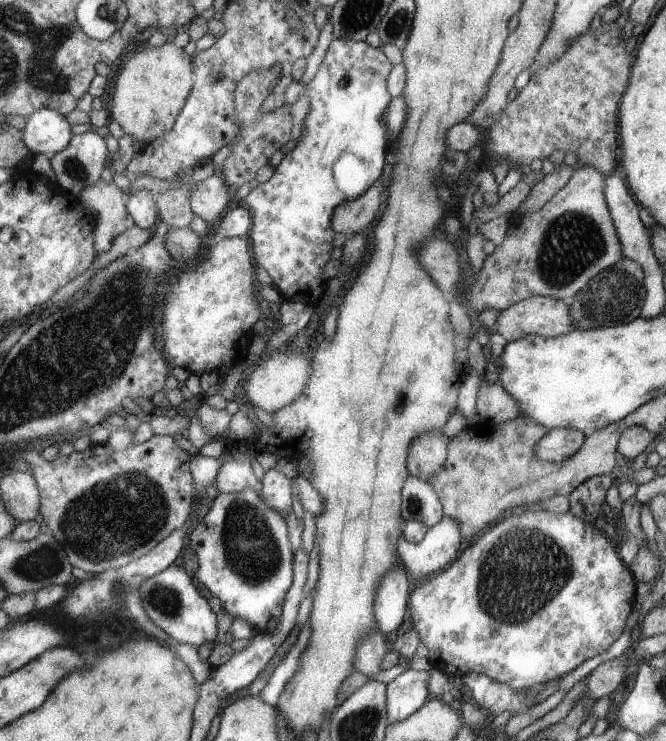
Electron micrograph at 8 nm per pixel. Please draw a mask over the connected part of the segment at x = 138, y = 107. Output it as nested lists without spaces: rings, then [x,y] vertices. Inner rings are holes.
[[[171,39],[158,48],[151,46],[148,41],[136,45],[144,46],[137,47],[118,74],[112,92],[109,120],[115,120],[124,133],[134,140],[150,144],[172,130],[180,110],[191,97],[195,85],[194,58],[176,48]]]

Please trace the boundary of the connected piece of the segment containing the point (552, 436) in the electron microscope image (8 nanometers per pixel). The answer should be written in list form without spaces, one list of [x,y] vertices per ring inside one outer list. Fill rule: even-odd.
[[[568,428],[548,429],[548,433],[536,442],[535,452],[543,461],[562,463],[580,455],[585,441],[586,436],[582,431]]]

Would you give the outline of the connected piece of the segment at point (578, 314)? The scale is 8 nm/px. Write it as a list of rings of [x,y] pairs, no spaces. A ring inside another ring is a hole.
[[[623,258],[612,269],[592,278],[590,284],[576,294],[570,304],[574,329],[594,330],[598,328],[626,325],[640,317],[643,311],[647,288],[644,287],[643,267],[634,260]]]

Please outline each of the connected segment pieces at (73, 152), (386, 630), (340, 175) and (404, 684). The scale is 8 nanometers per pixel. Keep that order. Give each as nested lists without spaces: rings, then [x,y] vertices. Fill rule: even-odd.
[[[92,131],[74,136],[67,149],[49,159],[57,184],[64,191],[80,194],[101,178],[102,170],[109,166],[110,156],[104,138]]]
[[[401,564],[392,566],[392,569],[388,570],[386,576],[384,576],[384,582],[380,582],[380,598],[376,598],[378,602],[375,602],[375,618],[378,620],[377,629],[383,634],[392,634],[399,630],[400,624],[404,622],[406,618],[406,612],[408,612],[408,600],[411,600],[410,594],[410,580],[406,578],[406,570],[401,567]]]
[[[333,36],[317,73],[308,84],[305,84],[304,95],[308,96],[310,99],[310,108],[304,119],[306,134],[300,136],[294,144],[288,147],[282,162],[275,167],[276,170],[270,180],[264,182],[264,184],[256,184],[256,188],[240,203],[252,212],[252,229],[248,236],[250,236],[252,247],[254,248],[256,265],[262,267],[265,272],[268,272],[272,282],[274,282],[273,286],[281,293],[283,301],[295,301],[307,305],[311,304],[316,309],[320,307],[318,302],[322,300],[328,289],[322,286],[322,284],[324,284],[322,268],[324,268],[326,262],[334,256],[332,240],[334,240],[334,234],[336,234],[336,232],[331,226],[331,223],[335,215],[336,206],[359,198],[366,190],[371,189],[372,184],[382,176],[382,170],[384,170],[384,166],[386,166],[387,162],[384,160],[384,156],[386,156],[386,130],[388,130],[385,119],[387,118],[388,106],[391,105],[391,101],[393,100],[389,87],[387,86],[390,70],[392,70],[392,64],[390,64],[390,60],[384,56],[384,52],[382,52],[381,48],[374,48],[374,46],[366,44],[366,41],[353,42],[350,38],[336,38],[336,36]]]
[[[407,669],[387,684],[387,724],[406,720],[429,702],[428,678],[429,672]]]

